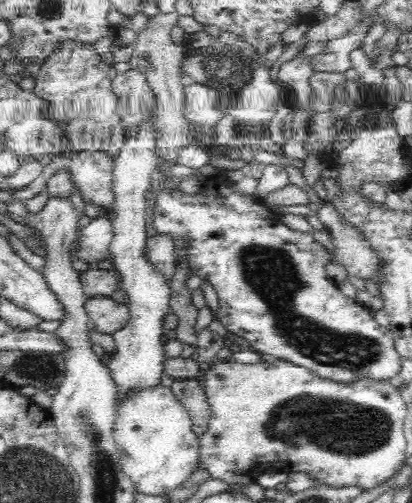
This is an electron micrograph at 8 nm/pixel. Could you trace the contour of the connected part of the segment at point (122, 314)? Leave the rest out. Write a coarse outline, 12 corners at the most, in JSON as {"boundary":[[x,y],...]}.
{"boundary":[[110,296],[87,298],[85,310],[98,332],[113,334],[129,307]]}

